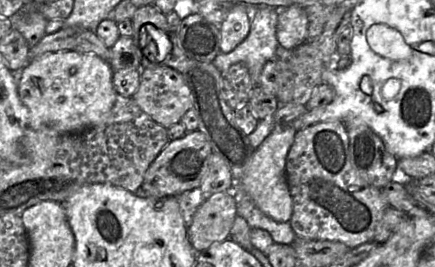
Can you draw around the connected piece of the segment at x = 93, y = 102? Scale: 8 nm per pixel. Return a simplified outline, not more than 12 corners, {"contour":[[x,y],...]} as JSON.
{"contour":[[67,50],[30,59],[29,127],[99,125],[118,94],[110,63]]}

